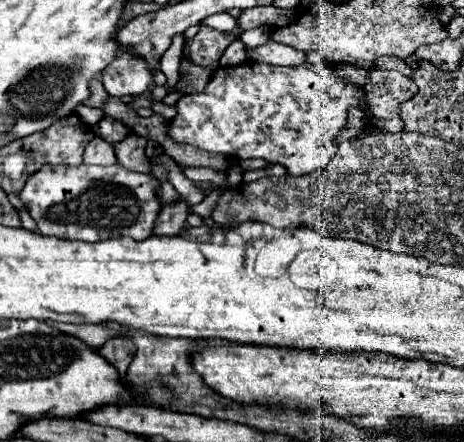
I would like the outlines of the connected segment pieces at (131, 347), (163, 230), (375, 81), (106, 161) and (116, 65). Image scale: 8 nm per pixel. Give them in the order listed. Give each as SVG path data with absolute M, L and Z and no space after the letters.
M116 336L116 338L110 338L102 348L100 348L100 354L110 360L110 364L118 366L116 370L124 376L126 370L128 370L128 364L132 360L136 352L136 344L130 340L130 338L124 338L124 336Z
M184 200L162 208L158 218L156 218L152 234L154 236L174 236L174 234L180 234L182 226L186 222L186 216L188 216L188 204Z
M242 62L242 66L226 66L226 68L220 68L220 70L214 70L212 78L208 80L208 86L198 92L198 94L188 94L188 96L182 96L182 100L176 102L176 116L168 122L168 138L178 142L178 144L194 144L206 152L214 152L214 154L226 154L226 156L236 156L236 158L262 158L270 164L282 164L286 168L286 172L290 176L304 176L304 174L310 174L314 170L322 170L336 154L336 138L342 134L342 130L346 128L346 120L348 120L348 108L360 108L366 112L366 118L371 120L371 126L378 132L390 132L397 133L402 132L404 124L399 116L400 104L410 100L412 96L416 94L416 84L408 78L408 76L402 76L400 72L396 70L364 70L360 68L360 88L352 82L346 82L344 78L336 76L334 70L326 64L310 64L310 62L304 62L300 66L272 66L272 64L262 64L262 62Z
M96 136L84 150L84 164L100 164L100 166L116 164L114 146Z
M122 52L102 74L102 84L110 96L139 95L153 82L152 72L143 58Z

